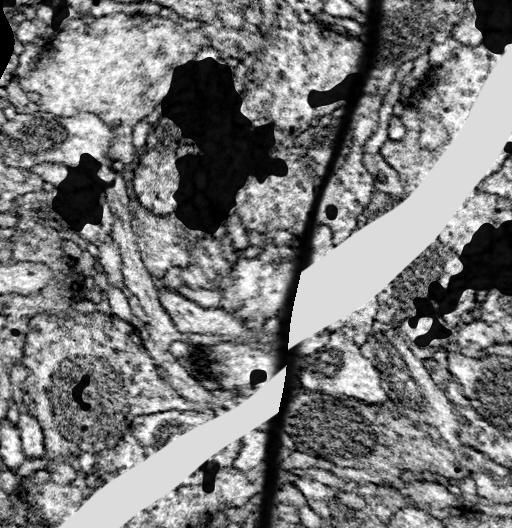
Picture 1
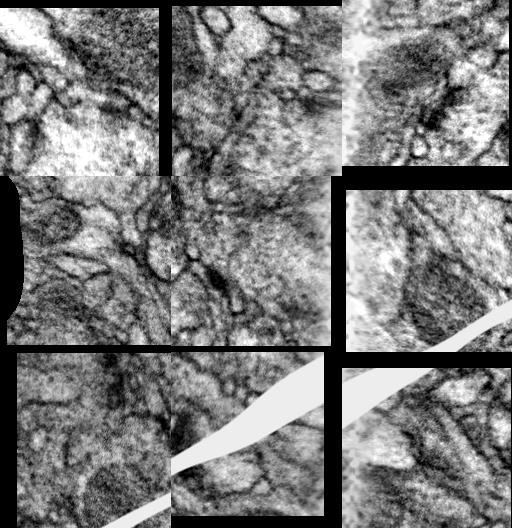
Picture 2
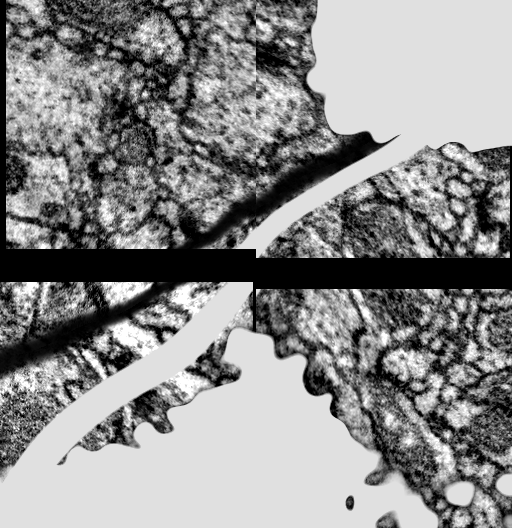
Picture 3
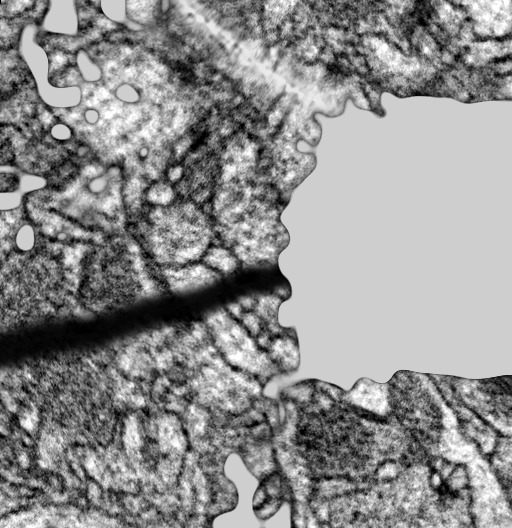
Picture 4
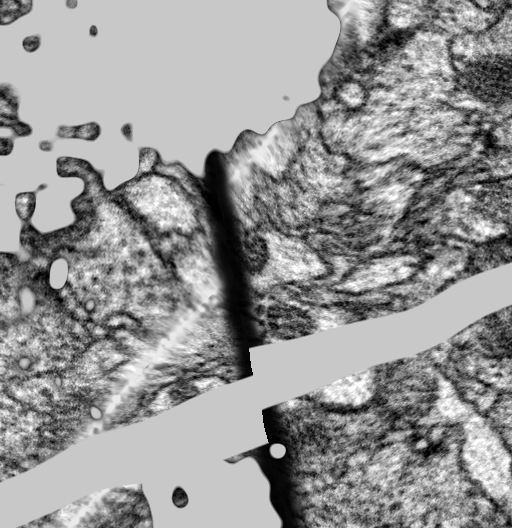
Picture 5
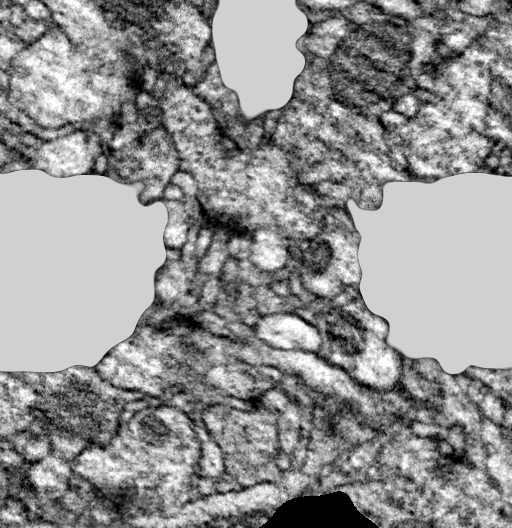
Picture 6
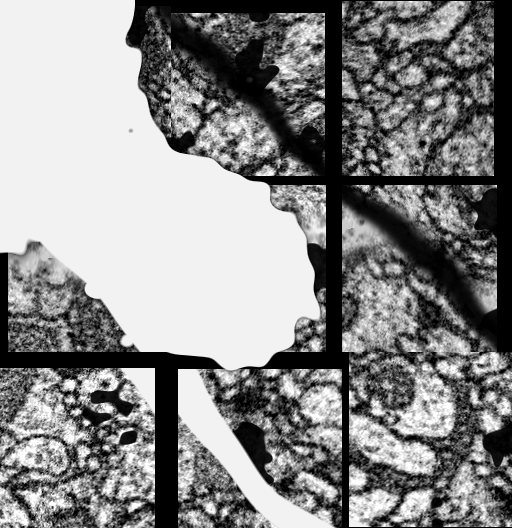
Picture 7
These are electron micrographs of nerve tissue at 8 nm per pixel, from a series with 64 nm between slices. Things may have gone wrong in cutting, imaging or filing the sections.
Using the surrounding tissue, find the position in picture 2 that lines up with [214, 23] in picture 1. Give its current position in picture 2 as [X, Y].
[189, 117]

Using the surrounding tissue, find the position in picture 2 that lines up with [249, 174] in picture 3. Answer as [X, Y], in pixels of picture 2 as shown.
[266, 219]

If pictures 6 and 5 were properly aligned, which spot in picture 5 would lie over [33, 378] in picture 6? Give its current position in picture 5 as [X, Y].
[39, 399]

